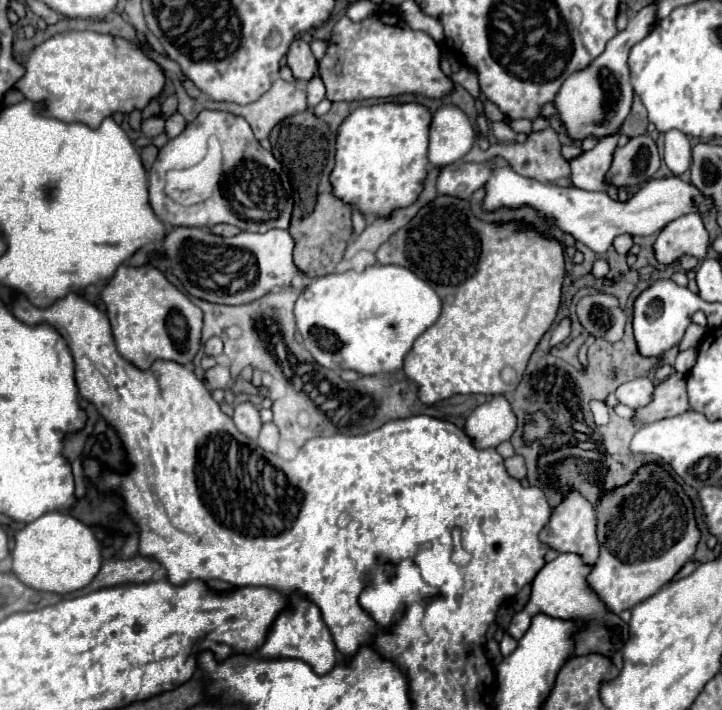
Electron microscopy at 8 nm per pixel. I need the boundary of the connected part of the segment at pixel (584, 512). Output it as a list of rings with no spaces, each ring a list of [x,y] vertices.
[[[572,492],[572,496],[568,496],[568,500],[564,500],[564,504],[560,504],[560,508],[552,512],[550,522],[540,532],[540,542],[560,554],[564,552],[578,554],[582,556],[586,566],[594,566],[598,560],[598,540],[596,540],[596,514],[592,504],[588,504],[588,500],[584,500],[584,496],[580,496],[578,492]]]

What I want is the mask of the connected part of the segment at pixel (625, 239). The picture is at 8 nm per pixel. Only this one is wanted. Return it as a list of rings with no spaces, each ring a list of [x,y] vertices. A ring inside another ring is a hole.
[[[620,234],[620,236],[616,236],[612,246],[618,254],[626,254],[632,248],[632,236],[630,234]]]

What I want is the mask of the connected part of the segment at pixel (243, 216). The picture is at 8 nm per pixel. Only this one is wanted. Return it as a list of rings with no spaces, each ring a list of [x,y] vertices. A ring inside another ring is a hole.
[[[202,110],[194,122],[186,124],[182,134],[168,140],[160,150],[148,172],[148,200],[154,214],[170,226],[212,228],[226,222],[246,232],[266,232],[270,228],[288,228],[292,214],[292,190],[280,162],[270,154],[270,150],[260,146],[250,124],[242,116],[216,110]],[[164,176],[166,188],[162,188]]]

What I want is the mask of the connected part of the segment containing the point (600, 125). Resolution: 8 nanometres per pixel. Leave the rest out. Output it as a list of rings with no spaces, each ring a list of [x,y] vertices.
[[[646,6],[640,10],[630,22],[628,28],[618,32],[608,44],[606,50],[594,58],[586,68],[568,76],[554,98],[554,106],[558,110],[560,122],[566,128],[566,134],[576,142],[584,138],[602,140],[606,136],[614,136],[620,132],[626,116],[632,108],[632,86],[628,80],[628,52],[632,44],[640,42],[650,30],[656,20],[656,8]]]

